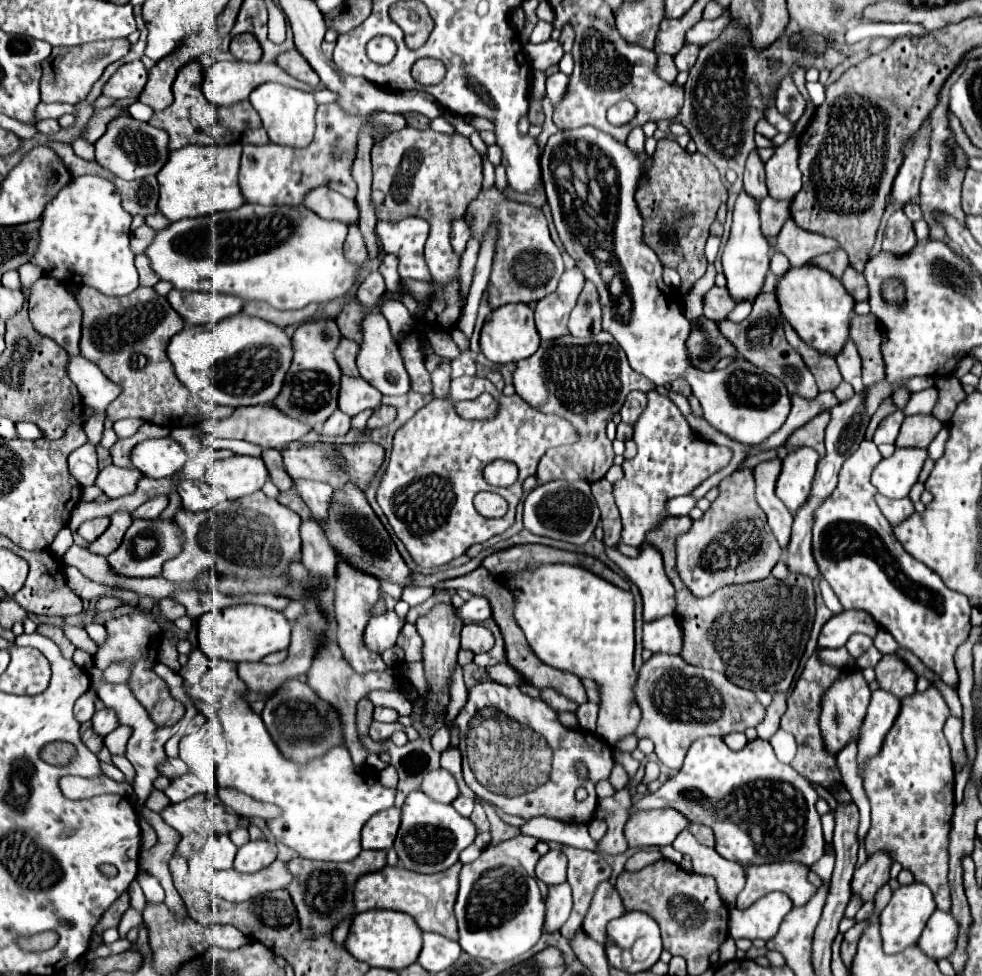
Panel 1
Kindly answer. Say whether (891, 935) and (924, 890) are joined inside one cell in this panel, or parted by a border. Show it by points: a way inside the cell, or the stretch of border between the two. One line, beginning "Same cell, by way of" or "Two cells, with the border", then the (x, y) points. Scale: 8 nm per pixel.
Same cell, by way of (922, 906)

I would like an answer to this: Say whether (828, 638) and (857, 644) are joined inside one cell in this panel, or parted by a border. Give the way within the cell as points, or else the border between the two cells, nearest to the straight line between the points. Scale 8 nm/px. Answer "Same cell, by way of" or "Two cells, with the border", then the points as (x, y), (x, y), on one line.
Two cells, with the border (845, 646), (845, 644), (848, 642), (848, 639), (850, 639), (850, 637), (852, 635), (855, 635), (856, 633), (861, 633), (873, 638)

